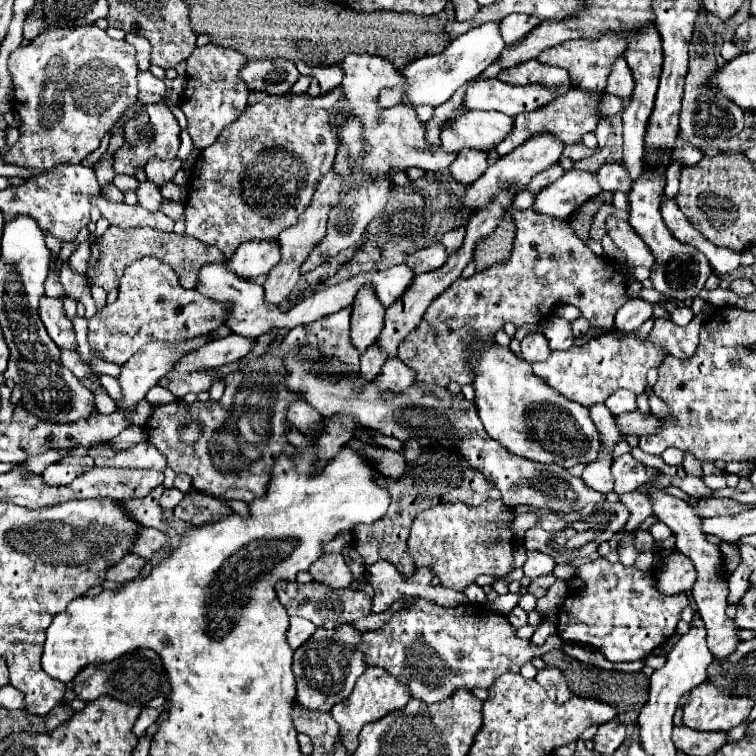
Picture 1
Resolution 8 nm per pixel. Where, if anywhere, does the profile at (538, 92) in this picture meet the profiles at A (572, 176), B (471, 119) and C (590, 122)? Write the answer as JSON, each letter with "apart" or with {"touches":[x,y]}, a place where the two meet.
{"A":"apart","B":{"touches":[491,110]},"C":{"touches":[533,109]}}

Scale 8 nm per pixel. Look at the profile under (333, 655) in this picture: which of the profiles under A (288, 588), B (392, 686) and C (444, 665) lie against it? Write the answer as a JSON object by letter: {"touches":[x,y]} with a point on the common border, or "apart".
{"A":{"touches":[334,625]},"B":{"touches":[350,692]},"C":{"touches":[362,650]}}

